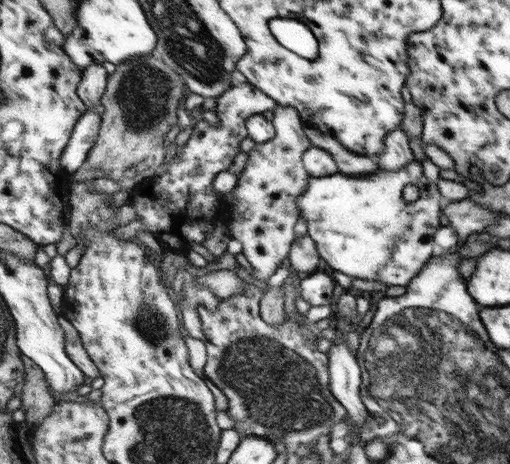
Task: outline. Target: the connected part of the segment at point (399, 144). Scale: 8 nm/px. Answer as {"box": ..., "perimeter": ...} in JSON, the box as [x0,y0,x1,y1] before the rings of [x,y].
{"box":[374,130,415,172],"perimeter":[[[402,130],[393,131],[386,138],[386,146],[384,146],[382,153],[374,158],[379,169],[397,172],[414,161],[415,157],[412,154],[409,142],[410,140]]]}

